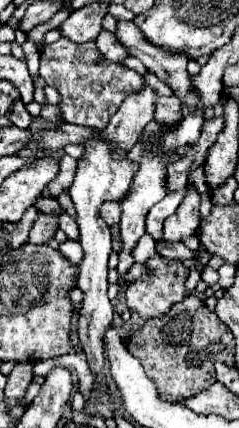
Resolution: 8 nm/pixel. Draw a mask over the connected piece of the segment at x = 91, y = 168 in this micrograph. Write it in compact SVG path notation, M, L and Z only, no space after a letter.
M98 134L94 140L84 144L84 154L78 158L78 170L74 176L74 182L70 186L70 198L76 208L76 222L80 228L80 244L84 248L84 260L78 264L80 276L78 276L78 290L82 290L82 306L78 310L78 338L82 344L82 350L86 352L88 366L94 376L98 376L106 362L106 350L104 350L104 334L112 326L112 302L108 300L108 256L112 252L112 238L110 228L100 218L98 210L108 200L120 200L126 194L126 188L130 188L130 180L134 176L134 162L128 162L124 156L122 160L110 160L110 152L106 152L106 144L98 140Z

